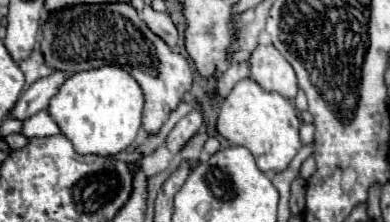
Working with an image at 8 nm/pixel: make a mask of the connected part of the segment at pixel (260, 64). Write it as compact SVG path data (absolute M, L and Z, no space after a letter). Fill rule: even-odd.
M257 45L249 57L251 79L263 89L277 91L285 99L297 95L297 79L289 61L273 45Z

